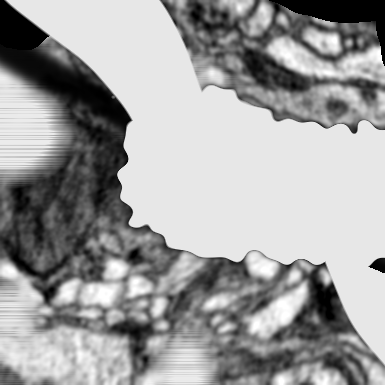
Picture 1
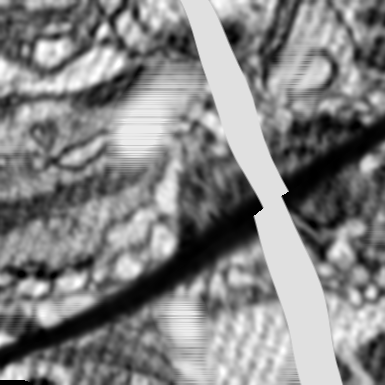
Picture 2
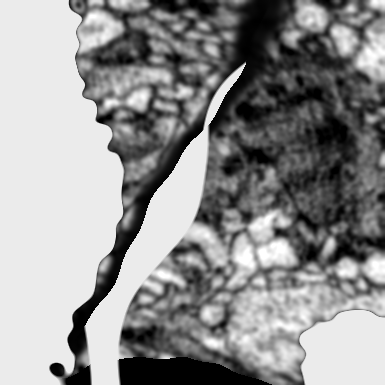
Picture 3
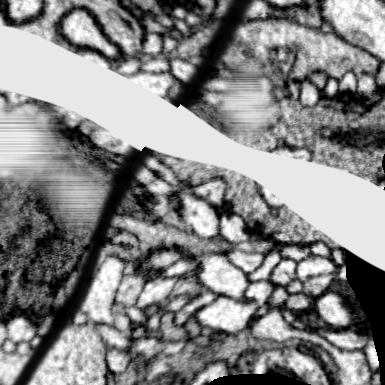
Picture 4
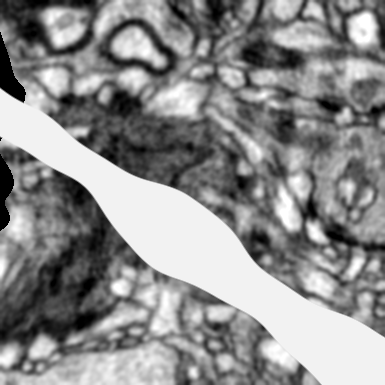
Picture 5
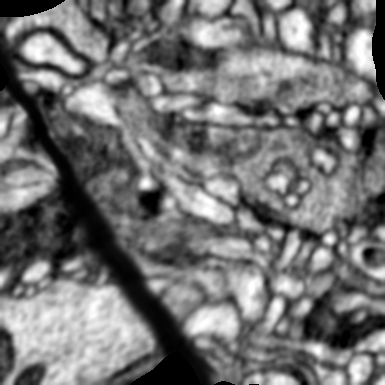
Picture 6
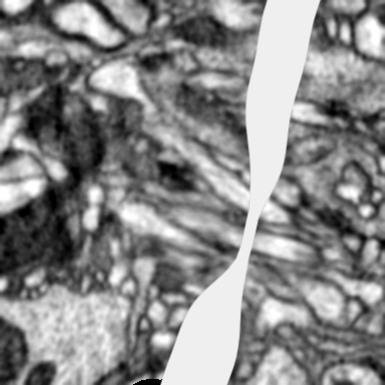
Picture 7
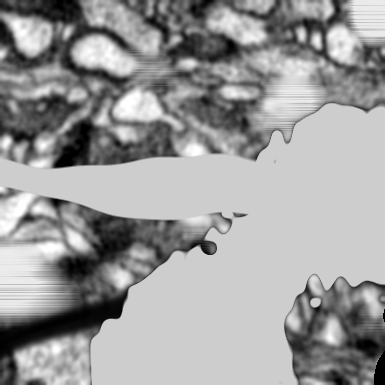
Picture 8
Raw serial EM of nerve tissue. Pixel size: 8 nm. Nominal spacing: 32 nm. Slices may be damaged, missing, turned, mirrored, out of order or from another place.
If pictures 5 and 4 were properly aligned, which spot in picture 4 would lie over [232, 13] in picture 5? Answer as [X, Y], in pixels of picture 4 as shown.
[186, 7]

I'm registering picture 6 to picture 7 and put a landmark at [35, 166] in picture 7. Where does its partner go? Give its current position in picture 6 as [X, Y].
[40, 172]

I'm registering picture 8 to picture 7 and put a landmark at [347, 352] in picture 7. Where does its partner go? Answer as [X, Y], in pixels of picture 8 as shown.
[309, 365]

